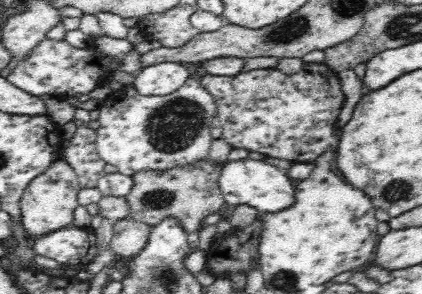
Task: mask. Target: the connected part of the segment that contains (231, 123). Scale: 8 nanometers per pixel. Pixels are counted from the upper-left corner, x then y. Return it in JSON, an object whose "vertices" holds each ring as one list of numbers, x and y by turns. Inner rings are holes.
{"vertices":[[305,62,299,73,286,75,277,68,255,69,233,76,211,76,203,74,199,81,216,98,216,124,221,127,222,138,233,148,259,151,265,156,287,159,292,163,305,161,316,163,325,153,336,153,339,149,341,130,337,126,345,92,338,73,322,62]]}

